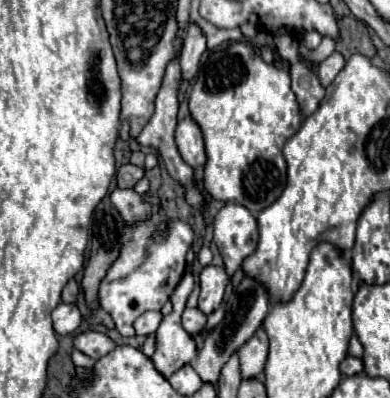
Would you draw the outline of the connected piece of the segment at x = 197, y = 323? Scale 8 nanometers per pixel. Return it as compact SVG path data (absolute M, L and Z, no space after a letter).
M185 309L183 311L183 329L189 335L199 333L205 327L205 323L207 323L207 317L199 309Z

